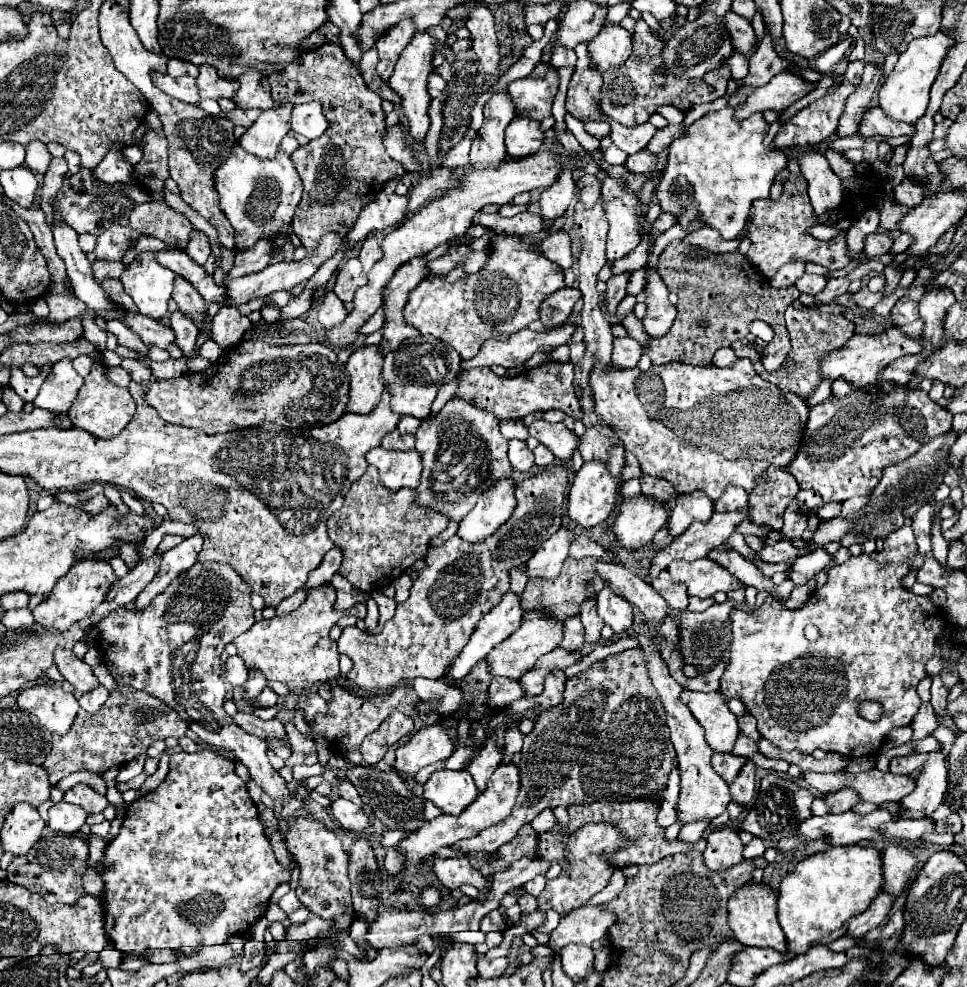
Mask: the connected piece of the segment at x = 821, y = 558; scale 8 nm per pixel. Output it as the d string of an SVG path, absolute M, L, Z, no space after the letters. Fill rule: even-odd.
M817 549L813 553L807 553L803 557L797 557L791 565L791 573L787 579L791 579L795 585L807 583L811 577L815 577L825 565L831 561L831 555L827 555L823 549Z

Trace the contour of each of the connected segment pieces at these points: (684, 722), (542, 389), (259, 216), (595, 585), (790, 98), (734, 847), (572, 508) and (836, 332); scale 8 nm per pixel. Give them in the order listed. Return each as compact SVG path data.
M629 633L629 637L639 641L639 649L647 661L647 671L651 675L651 683L657 689L657 693L661 695L661 703L667 713L667 727L671 731L671 743L675 745L675 751L677 751L677 761L679 761L679 769L681 769L681 793L679 793L677 821L681 821L685 825L685 823L693 823L693 821L701 821L701 819L713 819L727 809L731 795L729 795L729 785L711 767L713 751L703 739L703 727L695 721L691 711L679 701L679 693L683 691L683 687L671 679L665 661L661 659L657 647L653 645L653 639L645 637L645 635L637 635L637 633Z
M547 361L517 377L499 377L489 367L471 369L461 375L455 395L469 399L483 409L489 409L499 419L523 419L529 413L549 411L549 409L561 409L575 421L583 417L579 399L575 397L575 389L573 389L573 363L571 361L567 363Z
M235 145L231 149L231 157L215 169L215 189L219 193L219 207L235 229L237 249L247 249L263 237L273 241L275 251L285 245L285 229L301 201L303 185L291 157L283 149L279 149L273 159L259 159L255 155L247 155L241 145Z
M567 557L559 577L551 579L551 581L543 581L543 579L529 579L527 587L521 595L521 607L523 611L533 611L533 609L545 609L549 611L555 619L565 619L567 615L575 615L579 613L579 607L585 599L597 597L597 593L603 589L603 581L595 571L595 563L597 559L573 559Z
M779 73L775 75L767 85L757 87L755 93L743 103L735 107L735 117L737 119L747 119L751 113L761 113L765 109L773 109L781 113L807 93L811 93L817 85L801 79L799 75L793 73Z
M719 827L707 835L703 861L713 871L723 871L743 859L743 843L733 827Z
M587 461L575 473L569 489L567 515L577 525L591 529L607 521L615 507L621 489L621 479L613 477L601 461Z
M799 299L793 301L787 309L785 309L785 323L789 329L789 337L791 337L791 353L787 355L785 363L769 373L763 369L763 365L755 371L761 373L761 377L765 381L771 381L773 385L777 385L783 391L795 393L799 397L809 397L815 387L821 383L819 379L819 361L833 349L839 349L841 345L845 345L845 341L855 333L855 325L851 321L847 321L841 315L843 307L839 305L819 305L819 307L805 307Z

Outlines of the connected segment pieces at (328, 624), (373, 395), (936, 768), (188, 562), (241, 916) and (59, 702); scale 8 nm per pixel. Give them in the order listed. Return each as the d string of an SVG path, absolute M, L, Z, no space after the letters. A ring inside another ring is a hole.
M331 585L313 589L299 609L281 617L275 615L273 619L257 621L249 631L239 635L233 641L237 655L245 661L247 667L259 669L267 679L285 683L293 693L303 693L323 681L333 681L339 675L339 651L337 643L329 639L329 631L343 615L350 614L364 619L367 613L366 602L344 611L335 611L335 600L336 591Z
M365 345L351 353L347 371L351 377L349 405L351 413L369 413L381 399L385 381L381 377L385 355L379 353L379 345Z
M941 749L931 751L927 761L921 767L919 777L915 779L915 789L901 799L903 813L901 819L915 819L931 815L947 793L947 765Z
M193 535L189 539L185 539L181 545L177 545L175 549L169 549L163 553L163 561L161 561L161 569L157 573L157 577L139 593L139 597L135 599L135 611L145 609L155 595L163 593L165 587L183 571L187 571L189 567L195 565L197 561L197 553L201 551L203 545L203 537L201 535Z
M199 749L195 753L185 753L183 751L183 753L171 755L169 773L167 773L165 781L155 791L145 793L143 797L139 797L137 801L133 801L127 807L125 817L123 817L121 831L107 845L107 851L105 851L105 857L103 859L109 863L107 871L101 875L103 881L105 881L105 889L103 889L103 901L105 901L105 931L111 937L115 949L119 949L121 953L127 953L127 955L141 955L141 957L143 957L143 953L147 949L155 949L155 947L157 949L171 947L171 949L189 953L189 951L193 951L193 947L197 949L199 945L221 945L221 943L225 943L229 937L241 933L241 929L243 931L249 929L259 917L265 915L265 909L267 909L267 903L269 903L271 893L281 883L289 883L291 881L291 869L293 869L293 863L285 869L275 859L275 853L271 849L271 843L269 843L269 839L265 835L265 827L263 827L263 823L259 819L257 807L255 807L255 803L251 801L251 797L247 793L245 781L241 781L235 775L235 763L229 761L229 759L225 759L223 755L219 755L213 749Z
M49 683L27 685L17 695L17 705L19 709L37 715L41 725L57 735L63 735L71 729L79 711L79 703L73 693Z

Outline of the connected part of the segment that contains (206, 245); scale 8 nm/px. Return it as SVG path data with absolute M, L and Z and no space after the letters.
M193 229L185 251L187 251L187 255L189 255L195 263L205 265L207 257L211 255L211 243L209 243L209 239L207 239L207 235L205 235L205 233L201 233L201 231L195 231L195 229Z

